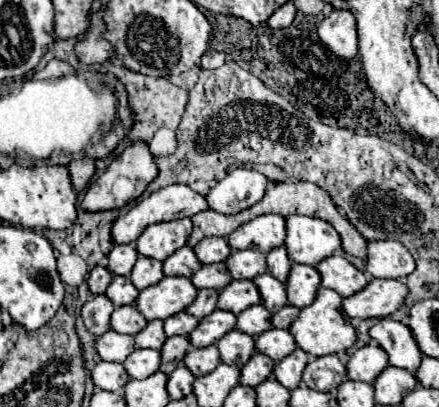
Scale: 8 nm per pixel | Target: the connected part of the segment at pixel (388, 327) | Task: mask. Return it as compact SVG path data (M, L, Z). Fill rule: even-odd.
M381 318L369 328L369 336L387 352L389 364L415 372L421 364L421 350L413 340L413 334L401 322L391 318Z

